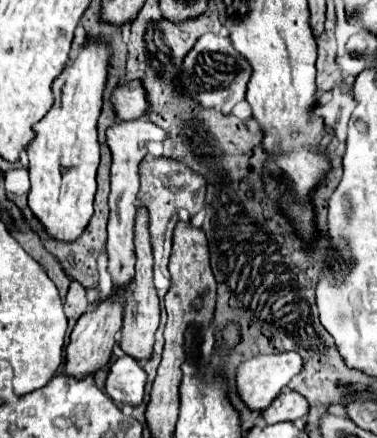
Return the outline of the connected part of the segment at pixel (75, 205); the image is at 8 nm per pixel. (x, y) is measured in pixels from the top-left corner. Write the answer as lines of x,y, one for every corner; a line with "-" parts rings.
89,41
81,45
79,57
71,69
53,83
55,103
49,113
35,125
35,139
27,147
29,155
29,209
39,219
49,237
61,243
73,243
89,225
95,199
95,175
99,167
97,119
103,105
107,77
109,45

